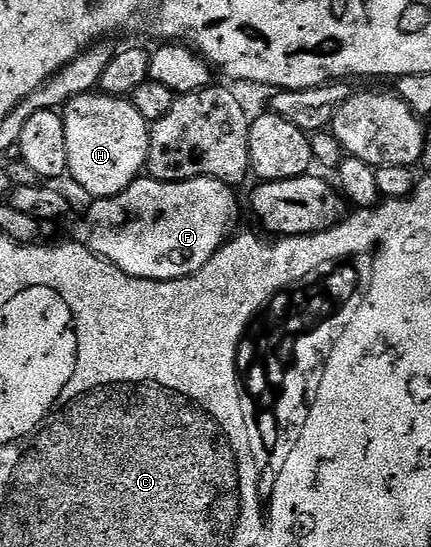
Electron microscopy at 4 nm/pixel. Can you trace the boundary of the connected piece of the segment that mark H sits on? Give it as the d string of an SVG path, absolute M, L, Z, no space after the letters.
M88 92L77 96L73 101L62 107L63 123L65 124L65 145L69 148L69 164L67 169L70 177L75 177L75 182L84 190L85 193L91 194L92 199L109 198L117 196L123 189L129 188L131 184L144 173L147 164L147 153L149 152L149 144L151 143L151 131L149 123L143 119L141 112L137 112L137 108L126 97L115 97L113 95L104 94L102 92Z

